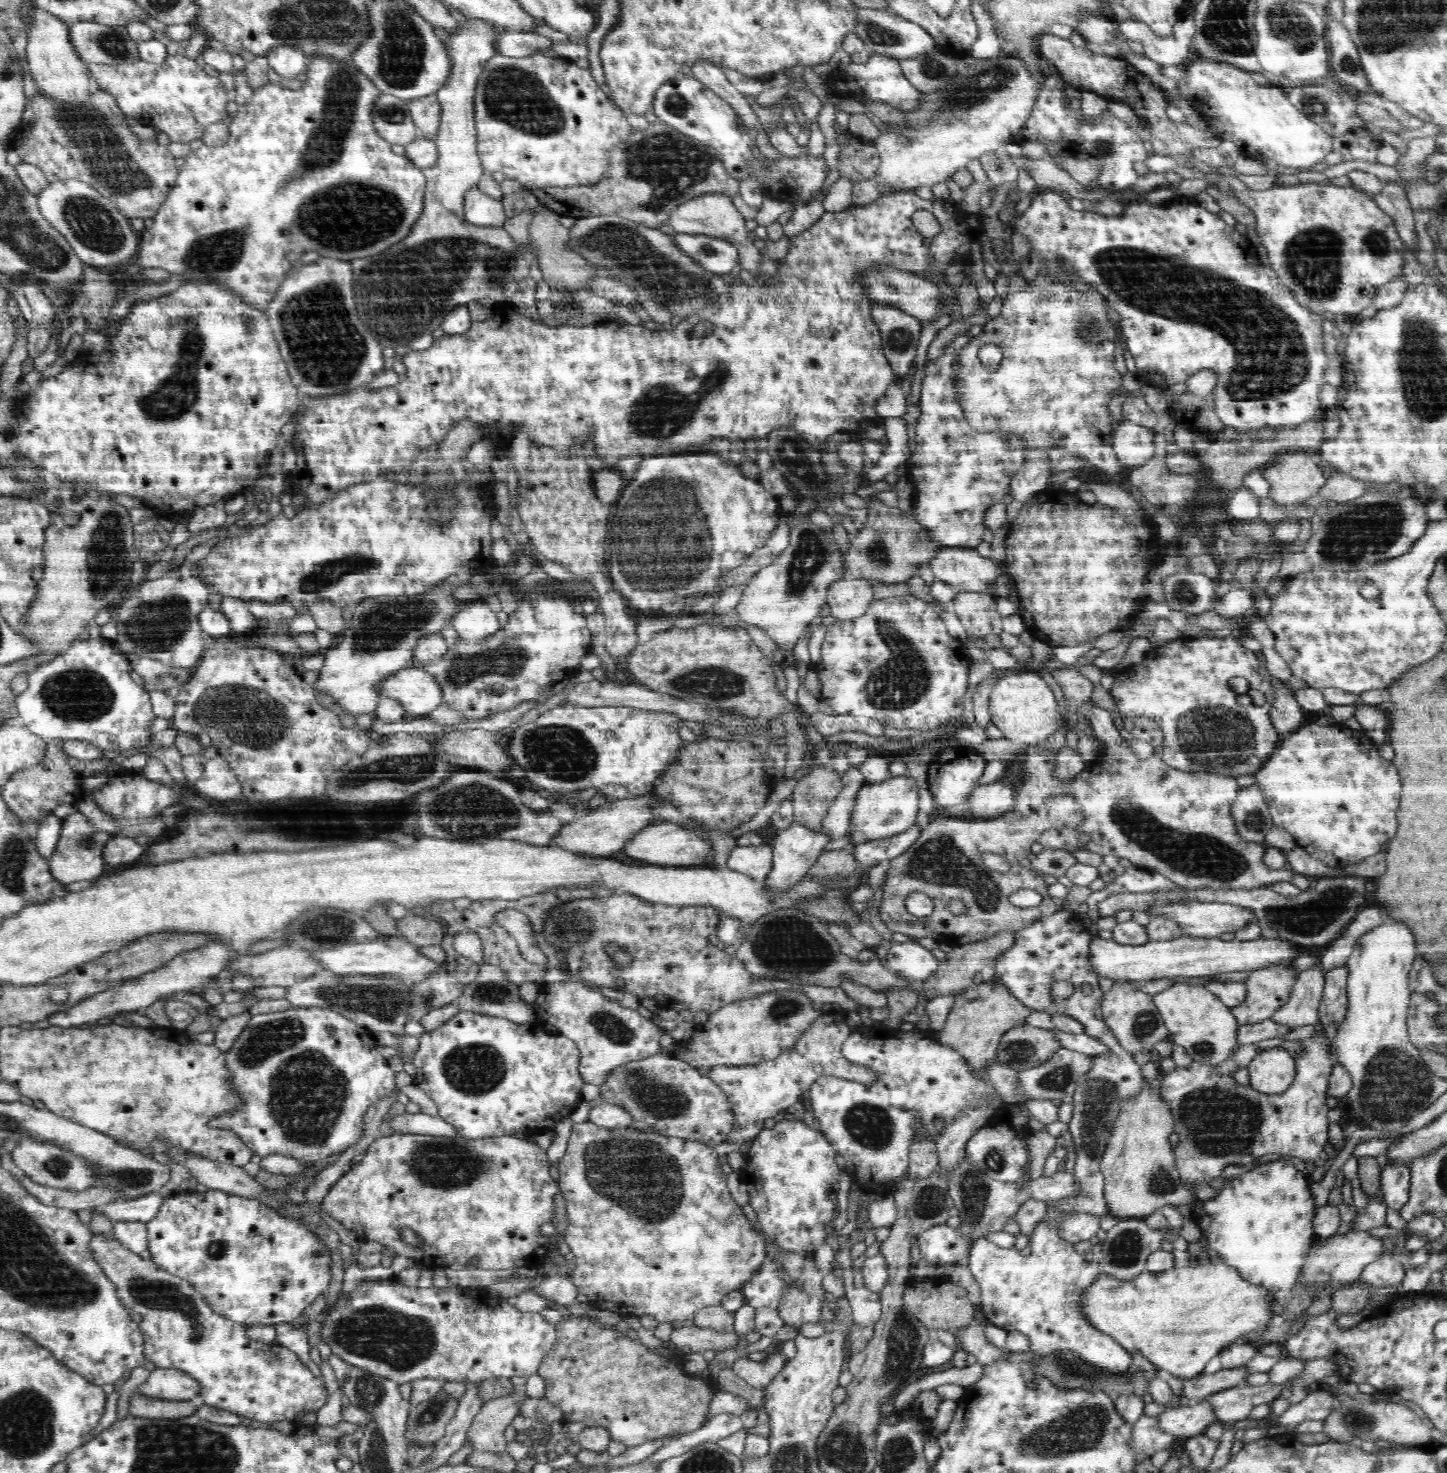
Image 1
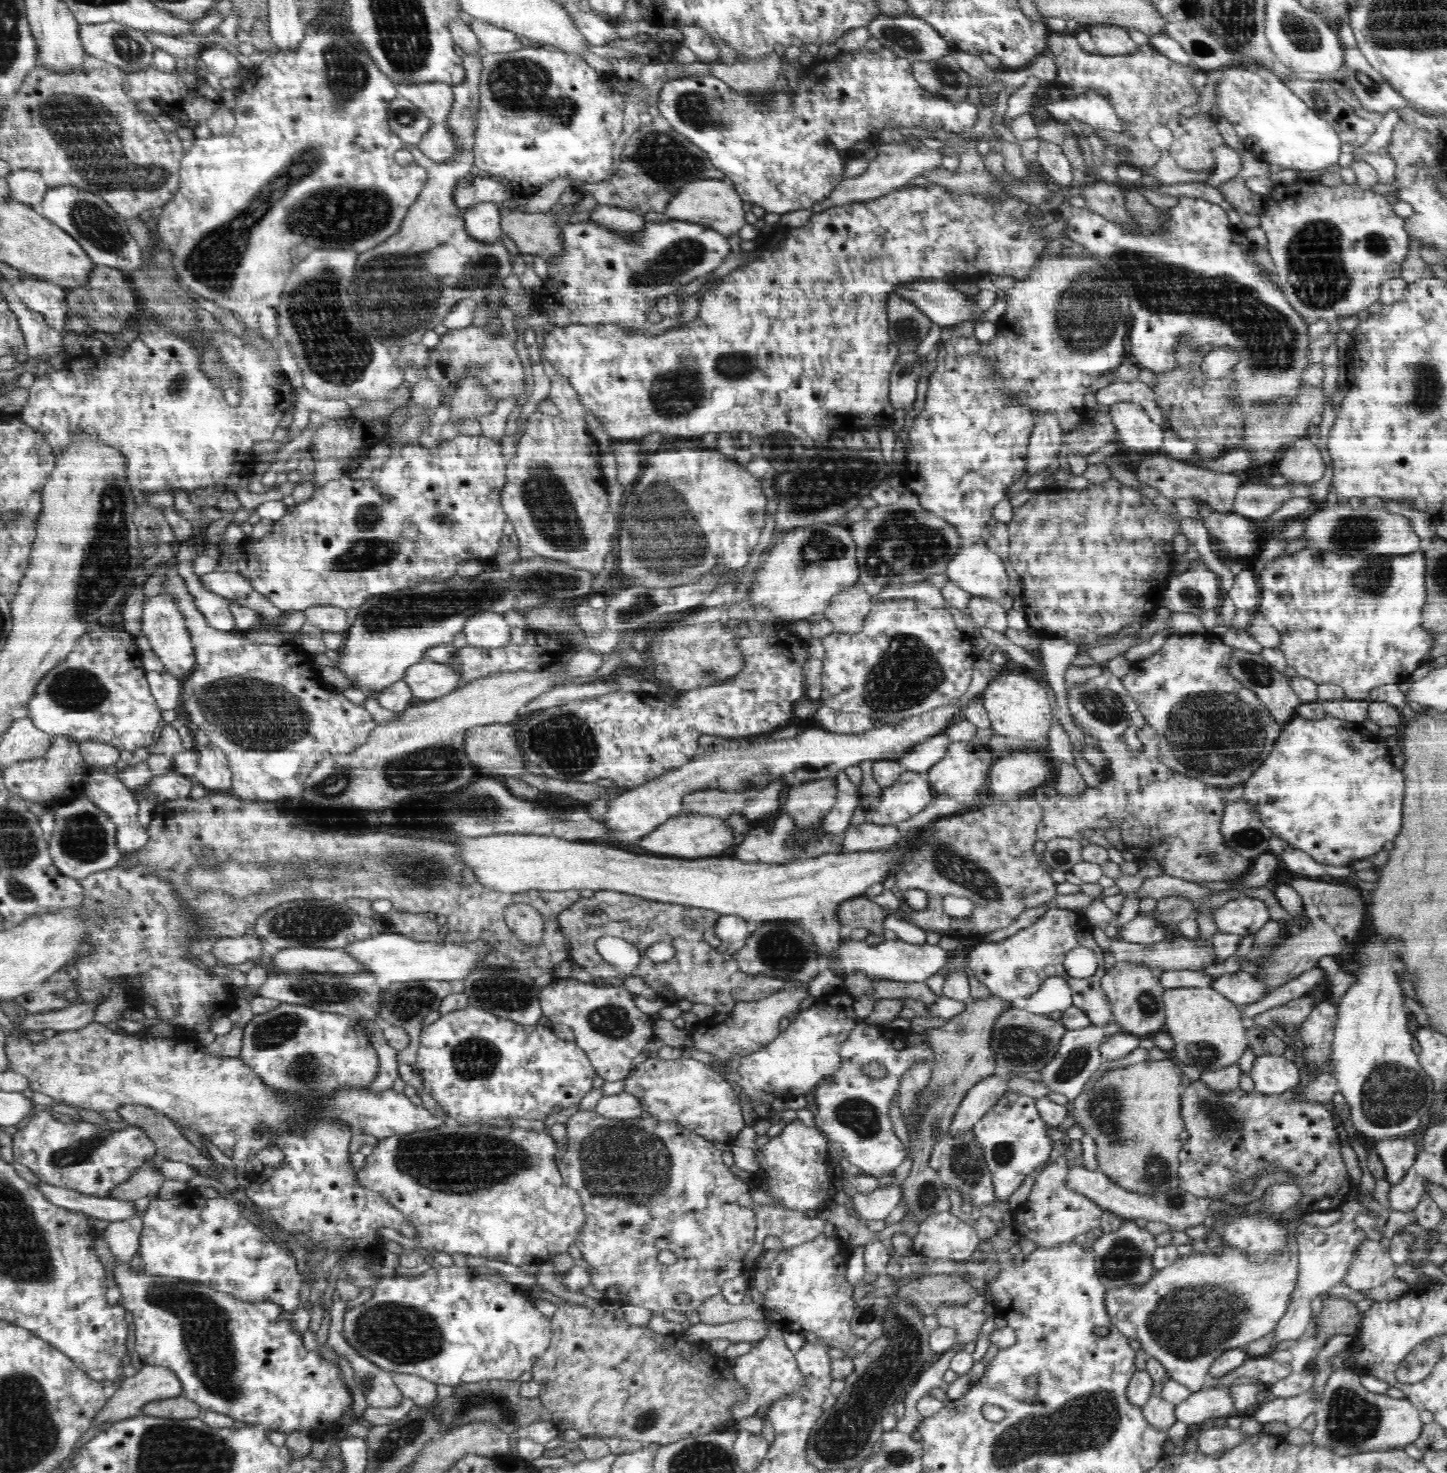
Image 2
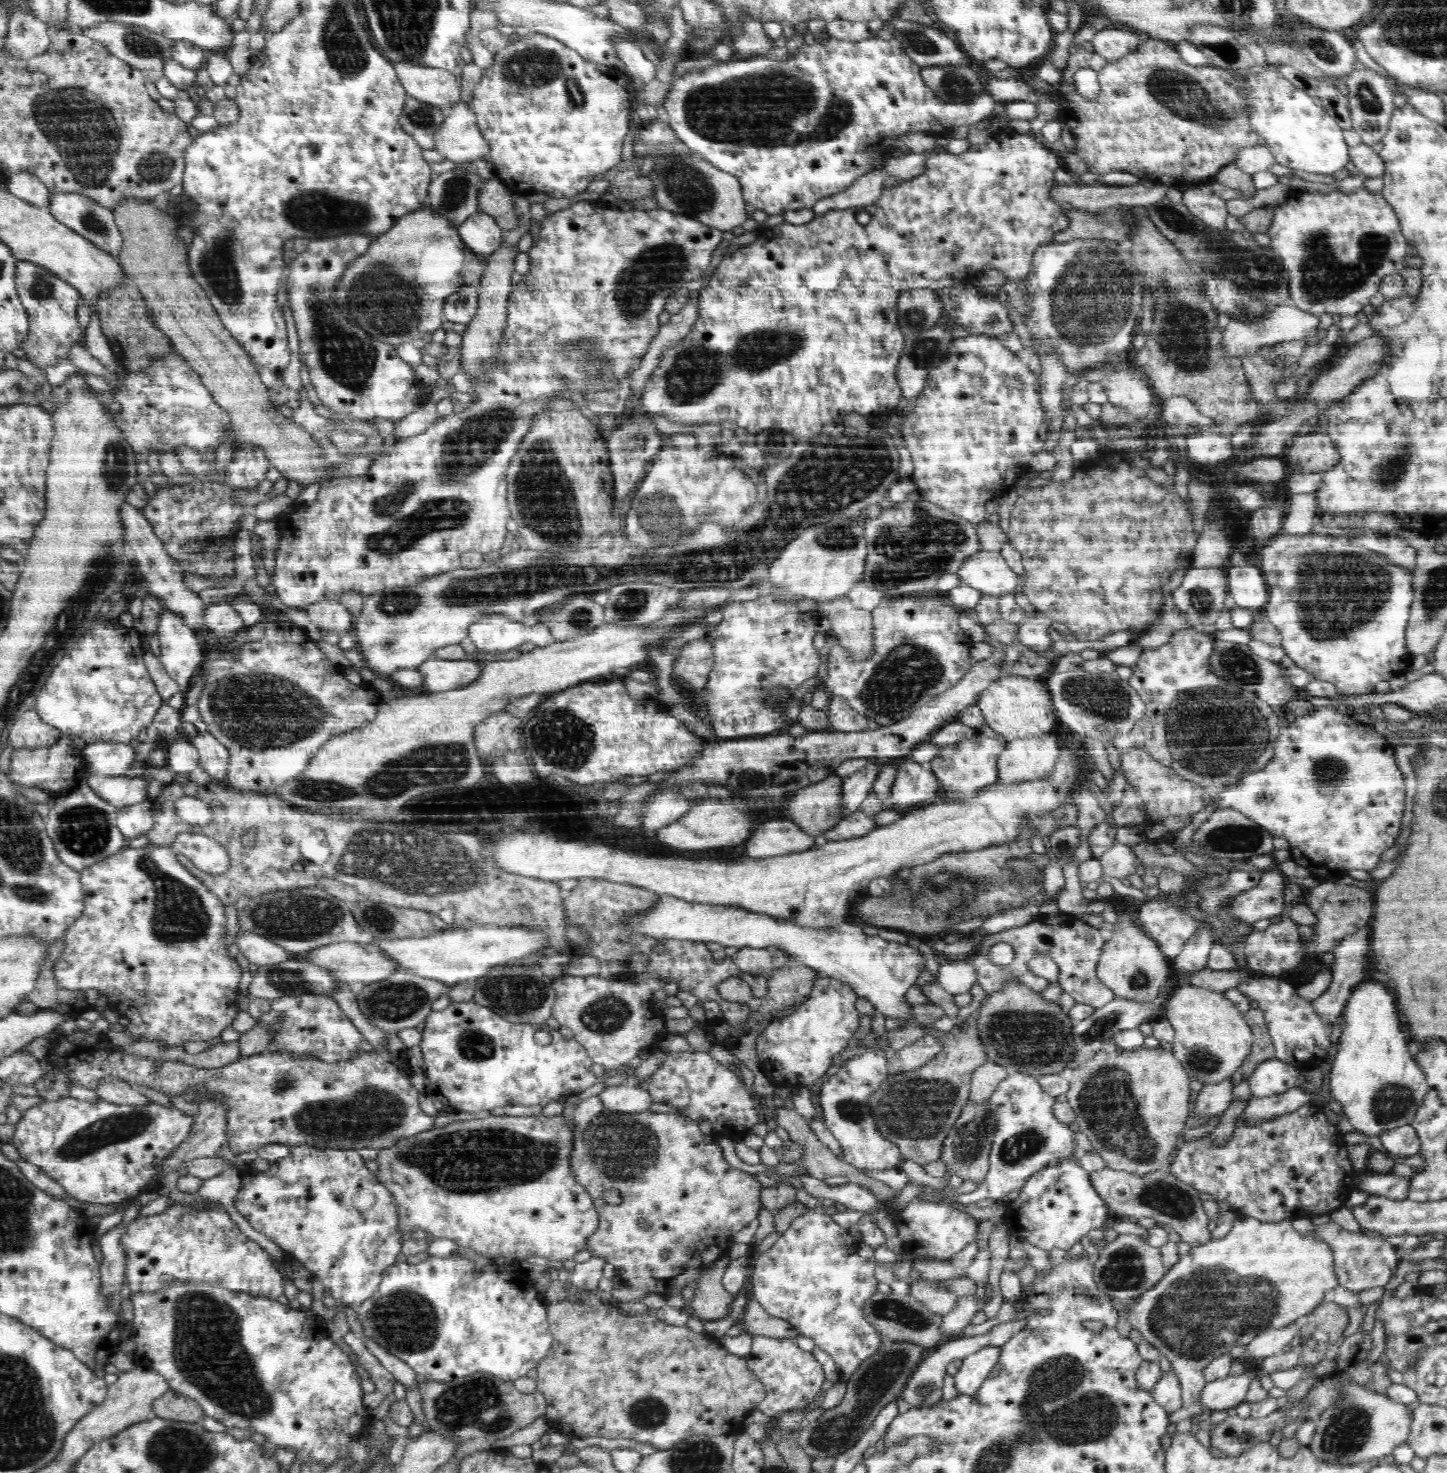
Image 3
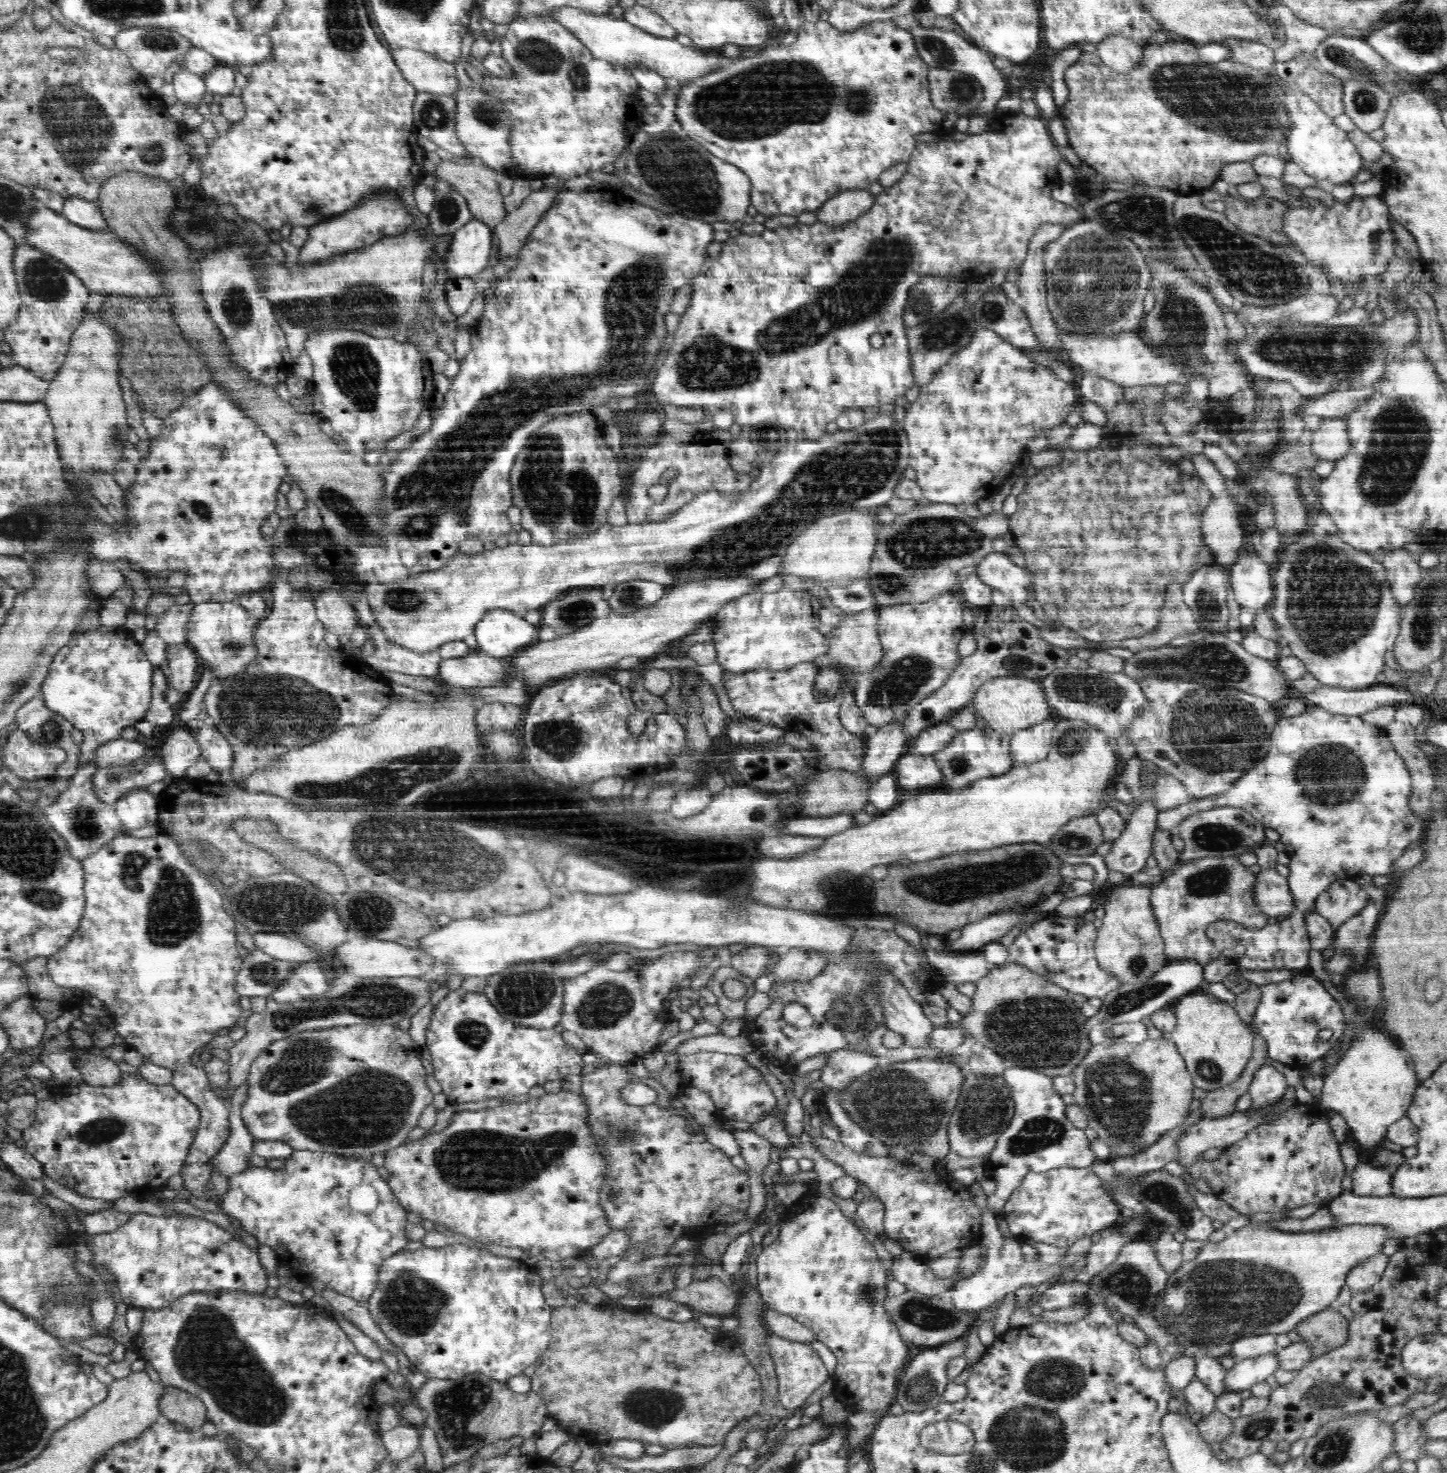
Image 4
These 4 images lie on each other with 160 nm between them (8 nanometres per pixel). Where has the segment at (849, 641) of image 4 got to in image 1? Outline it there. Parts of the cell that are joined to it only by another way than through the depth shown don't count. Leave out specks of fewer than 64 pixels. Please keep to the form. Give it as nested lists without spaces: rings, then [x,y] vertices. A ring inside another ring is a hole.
[[[842,578],[830,584],[827,604],[836,620],[852,620],[862,616],[875,601],[874,590],[866,580]]]

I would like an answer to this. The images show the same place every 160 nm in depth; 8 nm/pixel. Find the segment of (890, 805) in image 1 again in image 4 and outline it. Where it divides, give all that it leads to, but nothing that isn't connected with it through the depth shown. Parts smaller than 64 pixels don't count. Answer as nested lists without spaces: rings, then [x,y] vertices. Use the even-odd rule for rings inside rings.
[[[907,750],[894,765],[902,791],[921,792],[935,788],[943,774],[931,755],[916,755]]]

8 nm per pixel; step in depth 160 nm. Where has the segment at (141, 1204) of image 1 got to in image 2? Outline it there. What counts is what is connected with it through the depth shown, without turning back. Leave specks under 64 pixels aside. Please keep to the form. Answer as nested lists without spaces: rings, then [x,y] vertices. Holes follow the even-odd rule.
[[[45,1182],[38,1184],[38,1190],[42,1191],[42,1194],[56,1206],[100,1220],[118,1222],[128,1220],[138,1214],[134,1207],[134,1201],[86,1195],[68,1188],[58,1188]]]

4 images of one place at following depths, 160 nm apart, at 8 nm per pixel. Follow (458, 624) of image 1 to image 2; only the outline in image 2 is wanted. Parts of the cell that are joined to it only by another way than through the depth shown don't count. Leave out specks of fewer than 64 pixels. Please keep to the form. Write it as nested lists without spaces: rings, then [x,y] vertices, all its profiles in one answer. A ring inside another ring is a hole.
[[[479,612],[464,623],[468,645],[480,648],[504,648],[512,642],[510,625],[502,613]]]

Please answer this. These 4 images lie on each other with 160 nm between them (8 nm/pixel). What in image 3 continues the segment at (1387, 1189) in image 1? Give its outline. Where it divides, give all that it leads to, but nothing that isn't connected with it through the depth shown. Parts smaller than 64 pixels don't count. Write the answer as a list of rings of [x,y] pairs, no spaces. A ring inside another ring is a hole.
[[[1411,1125],[1384,1132],[1379,1137],[1382,1148],[1388,1152],[1387,1154],[1390,1157],[1396,1158],[1396,1160],[1420,1153],[1421,1142],[1416,1130]]]

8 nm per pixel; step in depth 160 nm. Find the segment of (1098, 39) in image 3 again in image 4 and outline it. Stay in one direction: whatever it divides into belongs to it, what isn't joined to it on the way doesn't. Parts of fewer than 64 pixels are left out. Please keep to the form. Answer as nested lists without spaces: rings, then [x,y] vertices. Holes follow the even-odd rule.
[[[1106,36],[1097,44],[1097,56],[1116,73],[1130,72],[1138,66],[1144,50],[1141,44],[1126,36]]]

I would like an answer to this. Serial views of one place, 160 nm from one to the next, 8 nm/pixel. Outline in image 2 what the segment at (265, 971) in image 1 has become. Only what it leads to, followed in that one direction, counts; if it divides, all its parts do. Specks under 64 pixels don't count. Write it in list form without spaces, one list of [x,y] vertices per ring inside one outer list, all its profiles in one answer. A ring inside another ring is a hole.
[[[286,948],[274,954],[269,964],[271,972],[292,972],[292,970],[307,970],[310,972],[330,972],[350,976],[368,971],[367,968],[340,950],[330,948]]]

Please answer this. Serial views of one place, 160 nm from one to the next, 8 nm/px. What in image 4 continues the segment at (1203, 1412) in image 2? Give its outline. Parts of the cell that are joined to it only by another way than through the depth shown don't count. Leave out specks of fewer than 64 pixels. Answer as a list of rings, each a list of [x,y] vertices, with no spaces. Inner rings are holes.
[[[1277,1350],[1254,1358],[1236,1360],[1236,1364],[1227,1371],[1222,1392],[1251,1390],[1255,1384],[1265,1381],[1278,1369]]]

